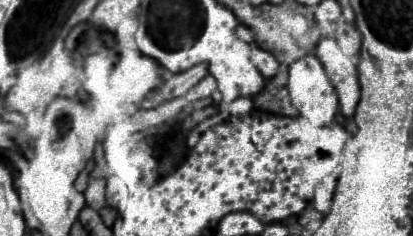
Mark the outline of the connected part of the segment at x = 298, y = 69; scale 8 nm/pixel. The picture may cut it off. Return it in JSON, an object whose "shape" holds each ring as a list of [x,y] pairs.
{"shape":[[[309,54],[309,56],[301,58],[301,60],[293,62],[289,66],[287,74],[287,84],[285,84],[283,94],[281,94],[283,108],[281,108],[281,114],[273,114],[273,116],[305,118],[315,128],[322,128],[332,124],[337,108],[339,108],[341,113],[341,106],[339,106],[339,96],[335,94],[335,88],[331,86],[331,82],[329,82],[319,58],[315,54]]]}

